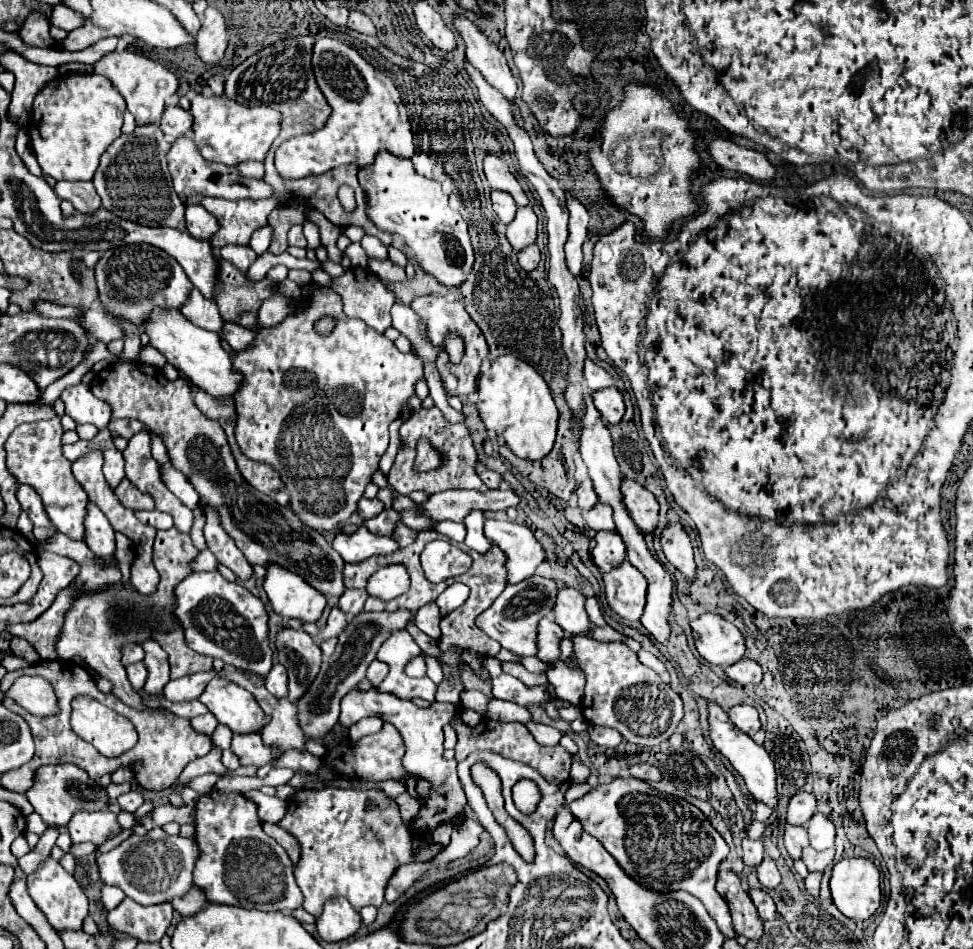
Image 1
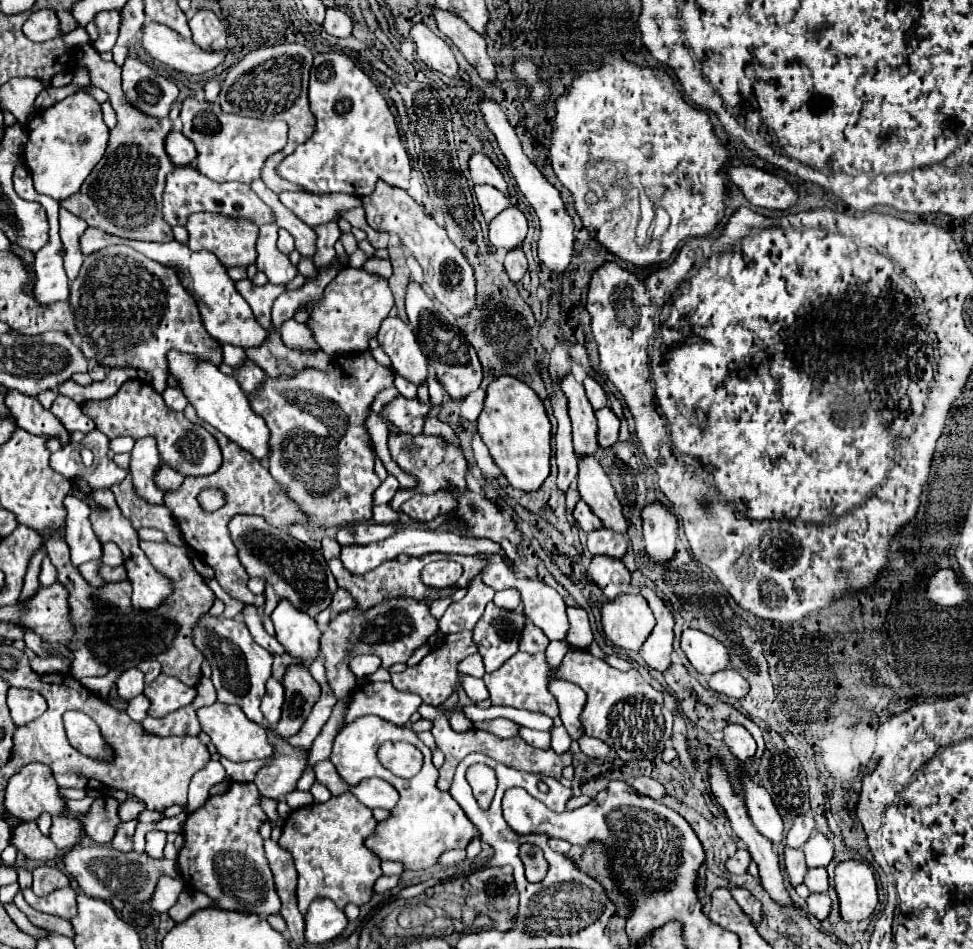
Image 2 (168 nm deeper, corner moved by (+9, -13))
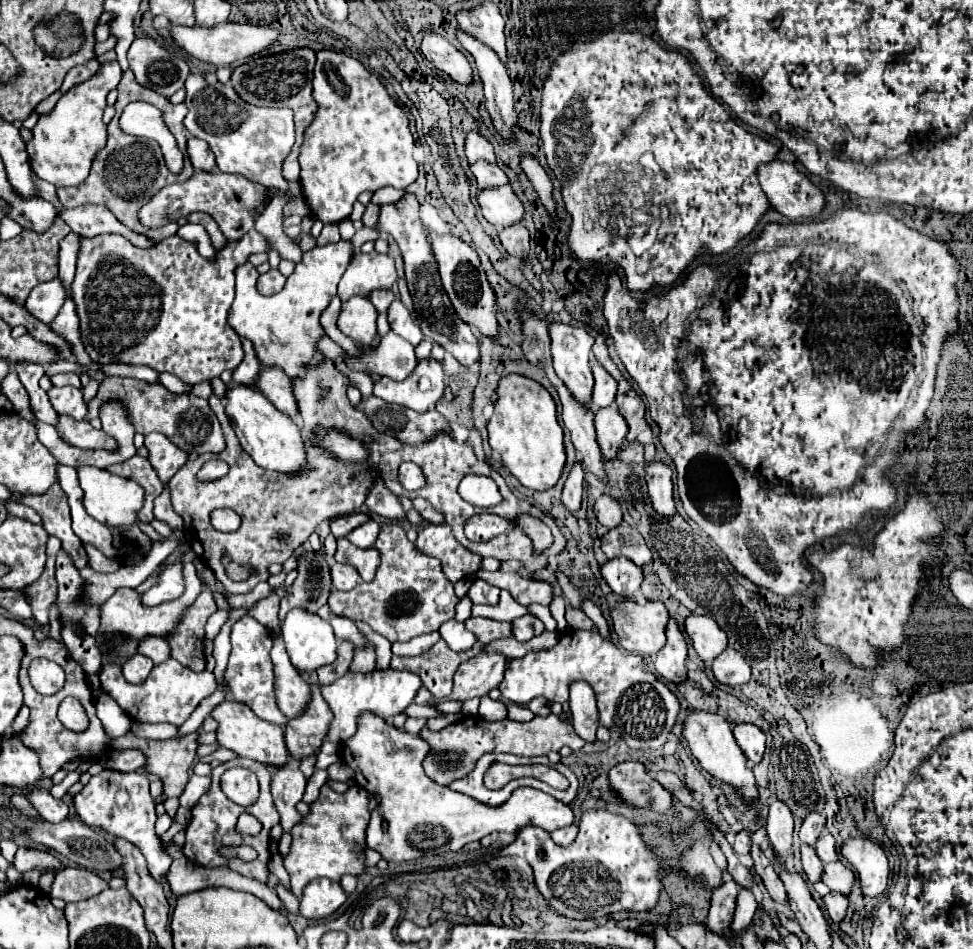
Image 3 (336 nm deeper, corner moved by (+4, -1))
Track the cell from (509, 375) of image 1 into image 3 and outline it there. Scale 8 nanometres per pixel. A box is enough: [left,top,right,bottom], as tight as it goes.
[488,373,566,491]

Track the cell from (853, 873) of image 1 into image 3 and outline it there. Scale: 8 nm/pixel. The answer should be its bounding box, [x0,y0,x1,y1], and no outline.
[842,839,890,897]

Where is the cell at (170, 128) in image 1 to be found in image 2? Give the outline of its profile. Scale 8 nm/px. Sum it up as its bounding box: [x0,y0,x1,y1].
[165,131,197,165]

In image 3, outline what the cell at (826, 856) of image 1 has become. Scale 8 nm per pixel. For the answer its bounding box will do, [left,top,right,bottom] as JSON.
[820,861,854,895]

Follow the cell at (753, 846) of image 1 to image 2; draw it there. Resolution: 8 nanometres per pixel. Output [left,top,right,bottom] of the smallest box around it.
[725,847,751,873]

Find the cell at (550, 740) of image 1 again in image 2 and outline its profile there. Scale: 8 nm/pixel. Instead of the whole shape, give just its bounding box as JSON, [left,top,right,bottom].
[473,719,519,739]

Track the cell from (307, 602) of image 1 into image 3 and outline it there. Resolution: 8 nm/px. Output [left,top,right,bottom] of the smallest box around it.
[282,607,336,671]

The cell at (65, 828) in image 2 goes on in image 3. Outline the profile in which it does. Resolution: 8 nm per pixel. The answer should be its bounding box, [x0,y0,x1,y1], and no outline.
[28,791,68,823]

